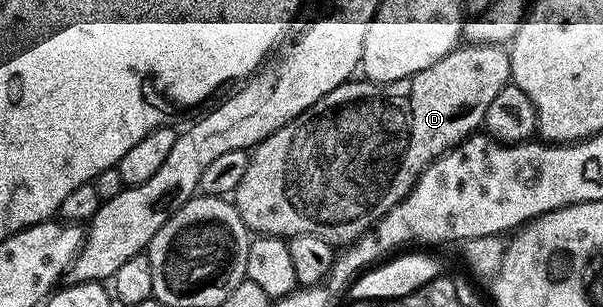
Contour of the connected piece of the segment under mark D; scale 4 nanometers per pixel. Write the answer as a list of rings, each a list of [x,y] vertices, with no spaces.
[[[488,42],[487,44],[461,44],[443,60],[435,60],[431,68],[423,68],[423,72],[415,72],[403,80],[394,82],[370,82],[368,80],[350,80],[343,83],[335,92],[327,92],[323,100],[311,104],[299,116],[295,116],[283,128],[279,128],[271,136],[267,136],[252,147],[247,172],[243,172],[243,180],[239,180],[237,189],[231,195],[231,201],[236,206],[239,216],[243,216],[243,224],[254,235],[270,234],[276,238],[290,239],[300,234],[319,236],[327,240],[335,248],[344,248],[366,234],[395,204],[399,204],[409,194],[421,175],[433,159],[440,154],[446,154],[453,146],[457,146],[464,138],[478,133],[482,129],[487,108],[491,108],[491,100],[499,96],[503,87],[510,85],[509,52],[504,45]]]

